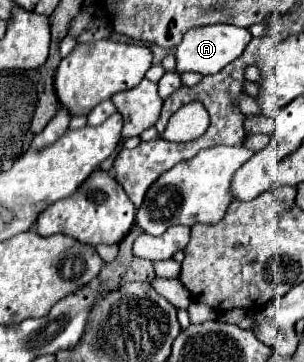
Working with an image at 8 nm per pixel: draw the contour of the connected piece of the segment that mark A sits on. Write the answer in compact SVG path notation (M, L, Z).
M207 25L207 27L189 29L183 35L181 45L175 49L177 73L185 73L185 71L195 71L199 75L219 73L225 65L233 63L245 51L249 41L251 41L249 29L243 29L237 25Z

